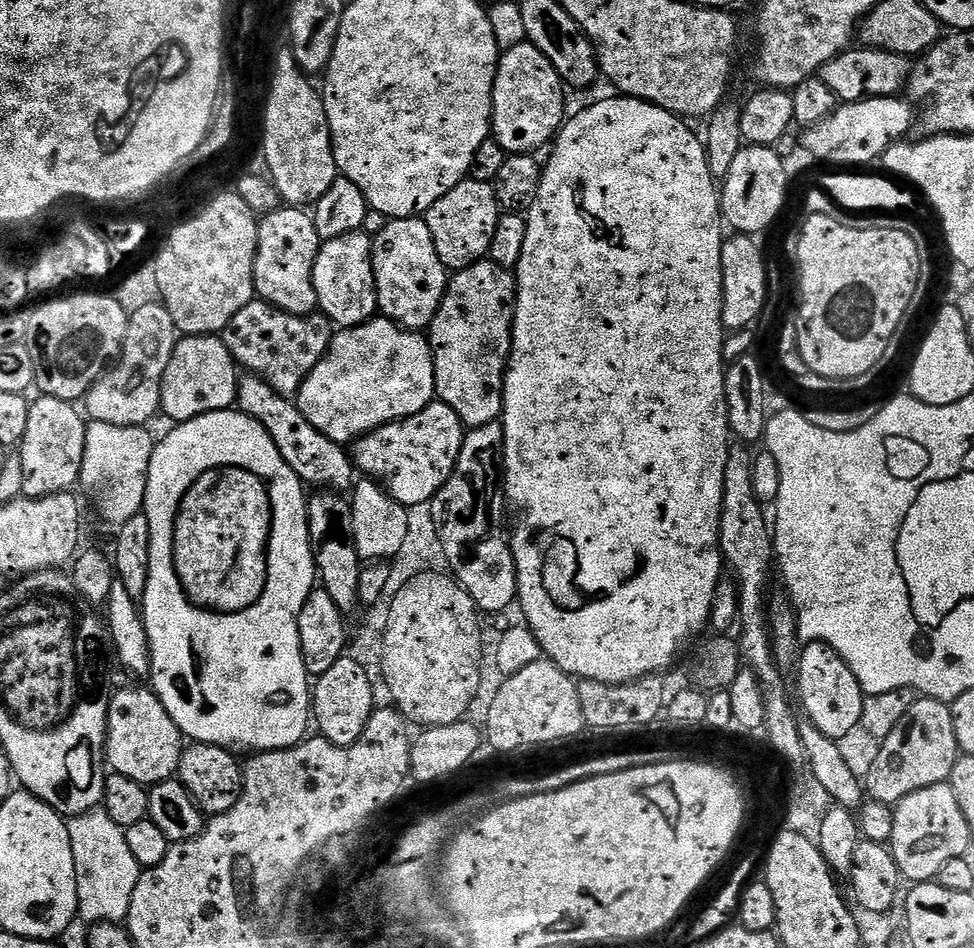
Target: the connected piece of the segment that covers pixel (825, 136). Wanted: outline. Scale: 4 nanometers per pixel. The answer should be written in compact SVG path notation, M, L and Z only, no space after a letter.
M870 96L862 100L856 100L853 104L841 103L832 115L827 116L822 122L818 122L813 128L803 129L802 148L816 160L821 160L824 166L840 166L836 164L868 164L876 162L884 154L887 148L894 143L903 141L904 136L911 128L914 128L913 105L907 99L896 96Z

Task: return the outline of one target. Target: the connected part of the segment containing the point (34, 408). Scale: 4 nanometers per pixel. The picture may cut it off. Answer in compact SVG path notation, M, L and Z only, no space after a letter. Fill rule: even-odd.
M43 394L37 397L36 401L33 399L29 403L25 436L18 445L21 493L30 500L53 496L75 489L79 485L87 432L85 417L75 403Z

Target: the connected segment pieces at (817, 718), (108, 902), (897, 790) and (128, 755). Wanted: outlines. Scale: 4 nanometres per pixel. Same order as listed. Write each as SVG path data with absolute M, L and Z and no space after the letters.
M808 642L803 647L804 653L800 656L800 673L796 676L796 686L800 690L800 704L808 715L805 716L807 723L813 724L826 738L838 741L850 733L850 730L860 726L862 706L866 699L864 691L858 684L858 678L854 678L854 670L850 670L850 666L829 644Z
M102 810L85 812L67 819L67 833L74 851L78 882L79 917L93 923L121 923L128 916L130 898L142 871L126 843L124 829Z
M917 698L910 710L906 710L902 722L898 722L895 730L881 743L878 756L866 775L867 795L880 804L894 806L914 790L951 781L957 759L951 707L943 700Z
M144 686L124 688L108 705L106 753L111 771L134 782L151 786L171 780L180 771L180 756L186 747L180 727L172 721L155 692Z

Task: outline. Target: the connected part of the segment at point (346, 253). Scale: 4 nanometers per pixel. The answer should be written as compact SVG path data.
M361 230L325 240L318 250L312 270L316 307L337 329L357 328L377 315L372 241L373 237Z

